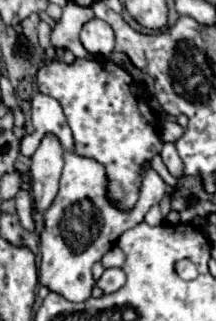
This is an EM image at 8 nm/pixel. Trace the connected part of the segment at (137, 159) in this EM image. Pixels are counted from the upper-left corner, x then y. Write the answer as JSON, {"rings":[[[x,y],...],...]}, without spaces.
{"rings":[[[75,59],[71,65],[65,61],[53,61],[39,69],[37,73],[37,87],[41,93],[55,97],[63,113],[67,117],[67,123],[73,131],[73,141],[75,141],[75,153],[81,157],[89,157],[99,161],[105,167],[107,173],[107,197],[117,209],[133,209],[139,197],[141,189],[141,177],[143,177],[143,167],[149,163],[163,147],[163,141],[159,137],[157,125],[149,123],[141,111],[139,111],[139,101],[135,95],[133,79],[131,75],[115,65],[113,61],[95,61],[95,59]]]}

